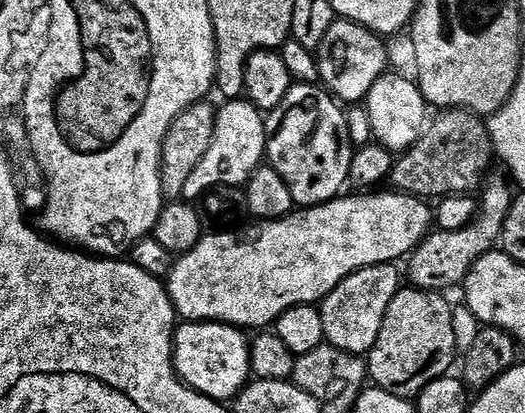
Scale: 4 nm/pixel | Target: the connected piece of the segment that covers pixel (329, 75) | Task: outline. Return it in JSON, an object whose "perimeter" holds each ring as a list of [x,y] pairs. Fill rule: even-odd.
{"perimeter":[[[337,18],[334,25],[330,25],[330,30],[326,32],[326,37],[322,37],[322,45],[318,54],[315,56],[316,67],[320,70],[319,82],[341,104],[356,103],[367,100],[370,89],[374,85],[374,81],[378,81],[389,70],[388,67],[388,51],[384,48],[385,40],[377,35],[374,31],[365,29],[363,22],[352,23],[349,19]]]}

